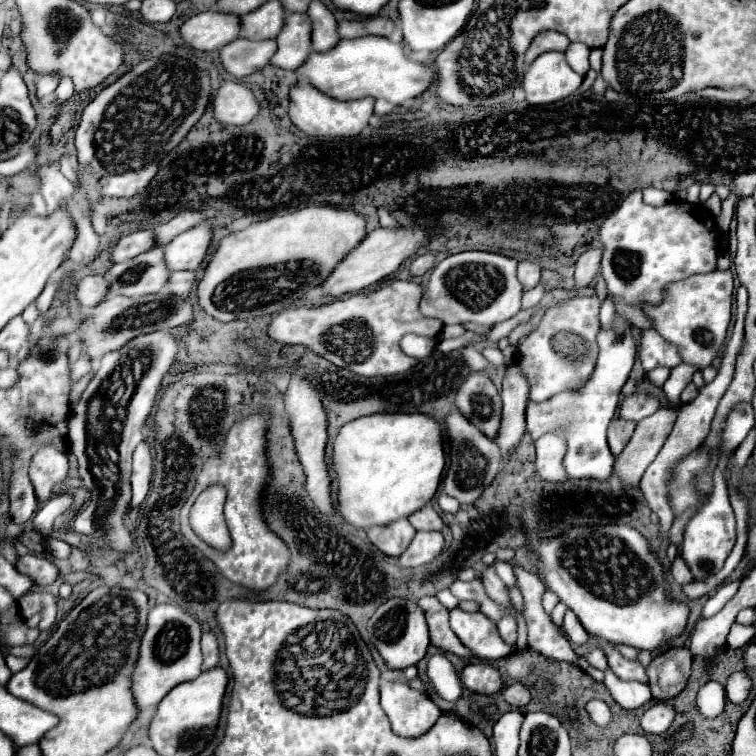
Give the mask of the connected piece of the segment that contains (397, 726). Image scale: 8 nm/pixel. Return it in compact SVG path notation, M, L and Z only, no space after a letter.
M384 682L380 686L380 704L390 718L394 734L402 738L426 734L442 714L428 696L398 682Z

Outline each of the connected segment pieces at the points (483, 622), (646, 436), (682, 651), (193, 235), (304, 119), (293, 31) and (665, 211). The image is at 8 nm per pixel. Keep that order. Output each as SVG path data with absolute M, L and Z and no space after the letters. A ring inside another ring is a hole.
M454 608L450 610L450 626L460 642L478 658L498 660L515 649L514 645L506 644L500 638L496 624L482 612L464 612L460 608Z
M661 408L636 426L634 436L616 460L618 476L622 480L636 484L642 478L648 464L656 458L662 444L666 442L676 420L677 412Z
M670 648L656 658L646 668L648 674L648 684L652 688L653 699L668 700L678 696L688 678L690 678L690 668L692 668L692 654L688 648Z
M202 222L186 232L182 232L178 238L174 238L170 244L164 246L164 256L168 268L174 270L196 270L208 248L212 244L212 224Z
M296 82L290 86L290 108L288 116L294 126L298 126L308 136L330 136L330 138L346 138L346 136L358 136L362 128L368 124L368 118L374 110L374 98L362 98L362 100L336 100L328 94L322 94L318 88L310 86L308 82Z
M296 12L288 14L286 26L276 38L278 52L274 54L272 64L284 70L298 70L312 52L310 32L312 32L312 22L308 14L296 14ZM306 44L308 44L308 50L306 50Z
M634 190L602 224L600 242L606 286L630 306L662 302L662 292L668 282L712 272L718 258L718 230L714 216L702 204L670 202L654 208L642 202L640 190Z

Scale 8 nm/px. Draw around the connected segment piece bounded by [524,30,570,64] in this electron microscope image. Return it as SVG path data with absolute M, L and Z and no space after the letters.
M544 30L542 34L534 36L534 42L526 50L524 62L532 64L534 58L538 58L542 52L548 52L548 50L560 50L560 52L564 52L568 48L568 44L570 44L570 40L564 34L558 34L554 30Z

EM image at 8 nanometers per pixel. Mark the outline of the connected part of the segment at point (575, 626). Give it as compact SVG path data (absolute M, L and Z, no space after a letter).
M568 610L564 616L564 634L574 644L586 644L588 642L588 632L582 628L582 624L578 622L578 618L574 616L572 610Z

